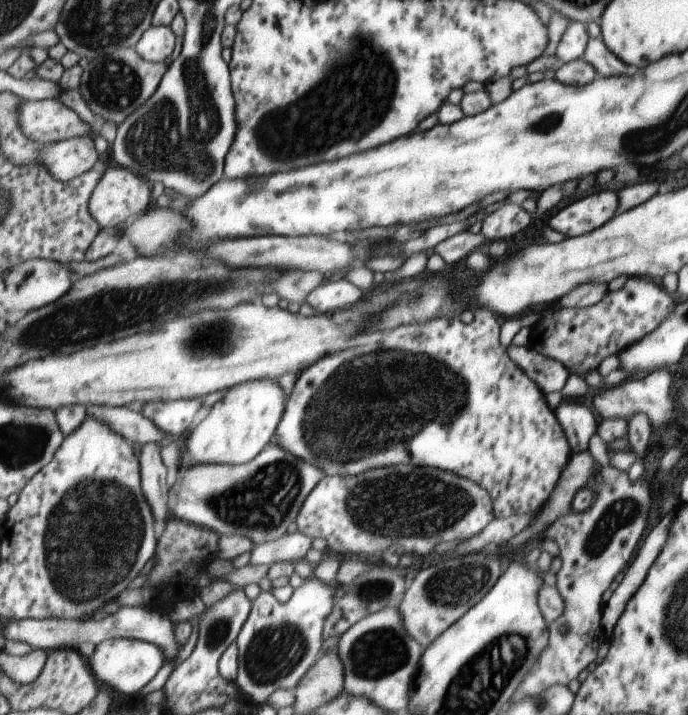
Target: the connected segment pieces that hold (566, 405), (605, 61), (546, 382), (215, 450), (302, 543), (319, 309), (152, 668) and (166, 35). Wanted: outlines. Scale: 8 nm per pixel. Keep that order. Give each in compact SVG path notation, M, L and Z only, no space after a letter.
M578 400L562 401L555 412L569 439L570 450L574 455L582 454L587 450L590 436L596 432L598 416L592 408Z
M600 36L589 38L582 59L589 61L602 77L622 76L622 74L638 72L638 68L630 70L618 56L614 56L614 53L610 52L609 48L606 48L605 41Z
M512 344L507 351L514 364L523 368L531 378L537 381L546 396L551 392L560 392L571 375L566 366L562 366L556 360L544 358L528 345L514 346Z
M262 379L230 388L224 394L224 398L211 408L209 415L191 433L186 449L192 456L190 466L220 463L241 465L257 459L268 446L278 422L281 422L284 402L288 400L288 395L280 390L278 381L274 379Z
M296 531L292 534L286 533L282 538L274 542L266 542L252 552L251 564L272 564L280 561L298 562L305 558L306 553L312 548L314 538Z
M346 278L337 282L324 282L314 288L307 296L306 304L310 305L316 313L331 314L346 309L350 304L362 298L362 290Z
M111 638L96 647L89 661L100 682L108 684L114 691L136 696L160 674L166 658L165 651L157 644L138 639Z
M153 26L136 49L146 60L164 63L176 52L176 34L170 26Z

